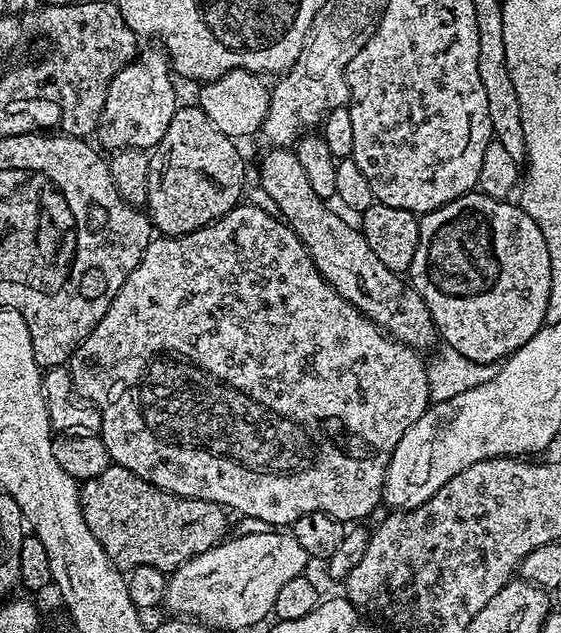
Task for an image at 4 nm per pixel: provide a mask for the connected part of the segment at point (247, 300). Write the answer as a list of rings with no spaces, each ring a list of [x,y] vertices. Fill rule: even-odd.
[[[246,205],[234,206],[227,214],[220,216],[215,222],[200,228],[196,232],[188,232],[175,238],[169,236],[151,237],[140,264],[136,264],[136,268],[130,273],[128,280],[124,280],[120,292],[116,292],[112,304],[108,304],[108,312],[104,312],[104,316],[98,321],[96,328],[92,328],[90,335],[80,343],[74,355],[70,358],[68,369],[74,381],[74,386],[102,414],[102,433],[100,437],[111,463],[120,468],[128,468],[128,472],[140,476],[140,480],[148,480],[148,484],[166,490],[170,494],[175,494],[177,498],[208,500],[227,511],[233,512],[235,510],[236,513],[243,514],[246,518],[255,518],[256,521],[262,522],[258,524],[265,524],[270,528],[293,527],[294,522],[300,520],[300,516],[308,516],[308,512],[324,512],[343,524],[354,524],[359,520],[366,520],[362,518],[368,517],[377,508],[378,502],[380,506],[383,501],[386,469],[396,444],[400,444],[400,436],[404,436],[404,432],[408,432],[408,428],[412,428],[412,424],[416,424],[416,420],[420,420],[420,416],[431,405],[426,362],[422,358],[423,355],[414,347],[397,342],[386,331],[378,327],[375,322],[365,318],[352,303],[344,300],[344,296],[340,296],[340,292],[336,292],[336,288],[332,288],[332,284],[328,284],[328,280],[324,280],[324,276],[320,276],[312,256],[306,251],[304,244],[296,236],[296,232],[292,232],[292,228],[287,226],[281,217],[268,216],[268,212],[261,205],[259,207]]]

